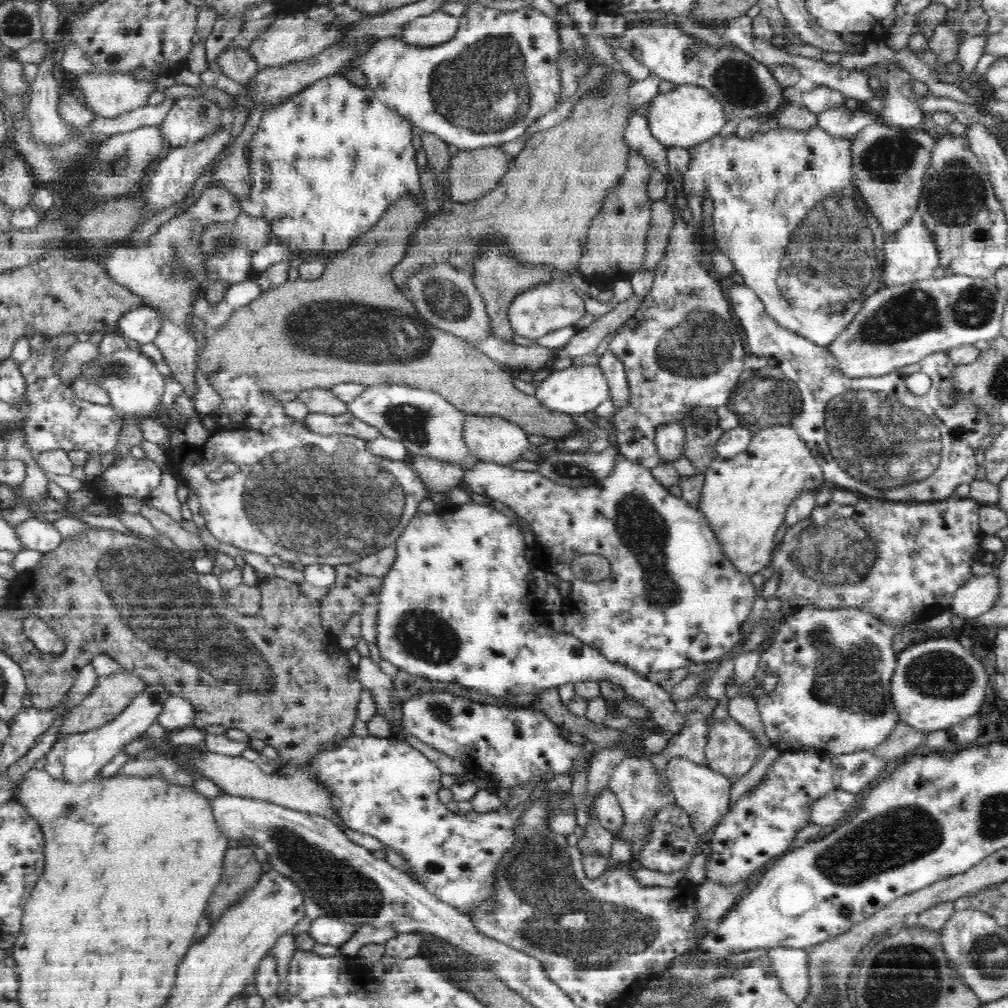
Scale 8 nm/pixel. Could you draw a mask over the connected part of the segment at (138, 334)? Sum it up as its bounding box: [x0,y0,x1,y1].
[117,303,164,344]

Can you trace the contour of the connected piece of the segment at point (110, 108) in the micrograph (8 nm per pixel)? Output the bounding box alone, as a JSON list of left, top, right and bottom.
[78,74,159,119]

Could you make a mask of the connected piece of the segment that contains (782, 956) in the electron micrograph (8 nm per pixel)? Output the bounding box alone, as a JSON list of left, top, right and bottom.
[767,947,809,1006]

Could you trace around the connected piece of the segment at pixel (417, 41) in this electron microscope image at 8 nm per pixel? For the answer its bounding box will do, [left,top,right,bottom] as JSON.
[401,10,459,47]

